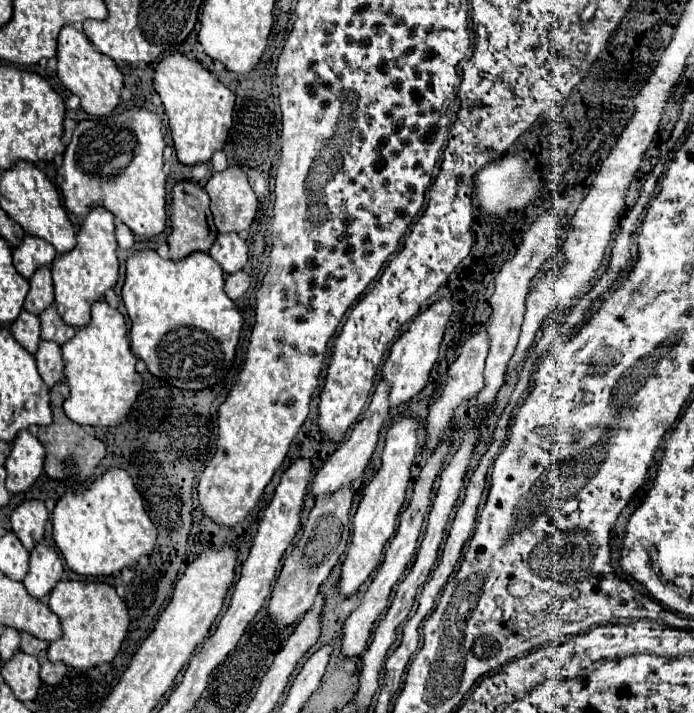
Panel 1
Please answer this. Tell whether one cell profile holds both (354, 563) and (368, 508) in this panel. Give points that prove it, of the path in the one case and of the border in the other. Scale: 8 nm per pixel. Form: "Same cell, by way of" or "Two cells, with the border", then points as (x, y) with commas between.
Same cell, by way of (357, 536)

